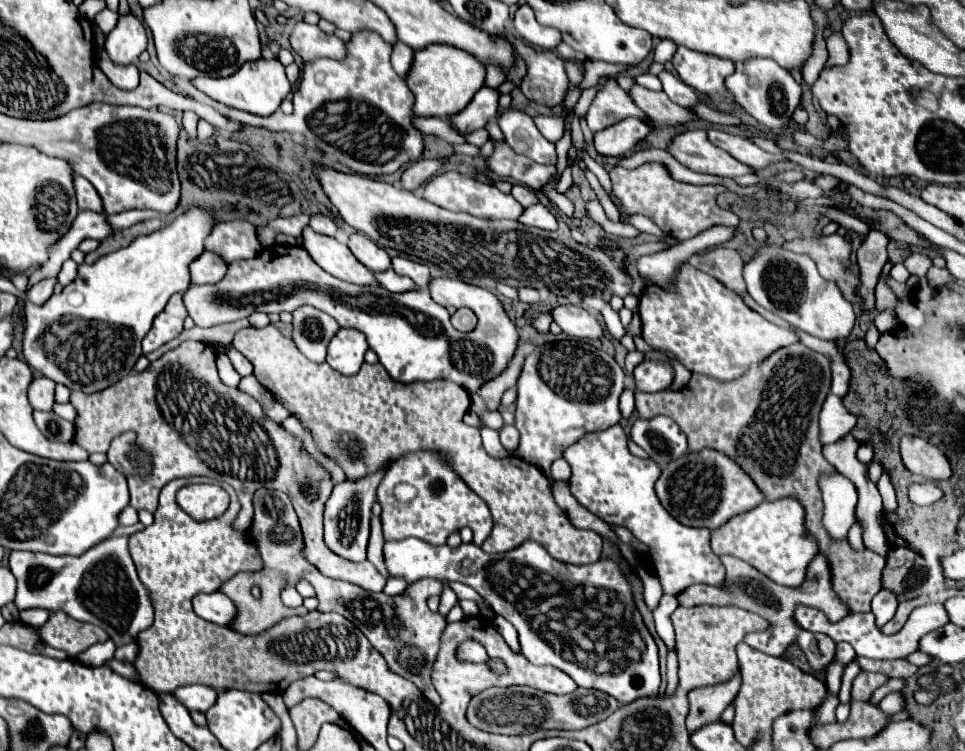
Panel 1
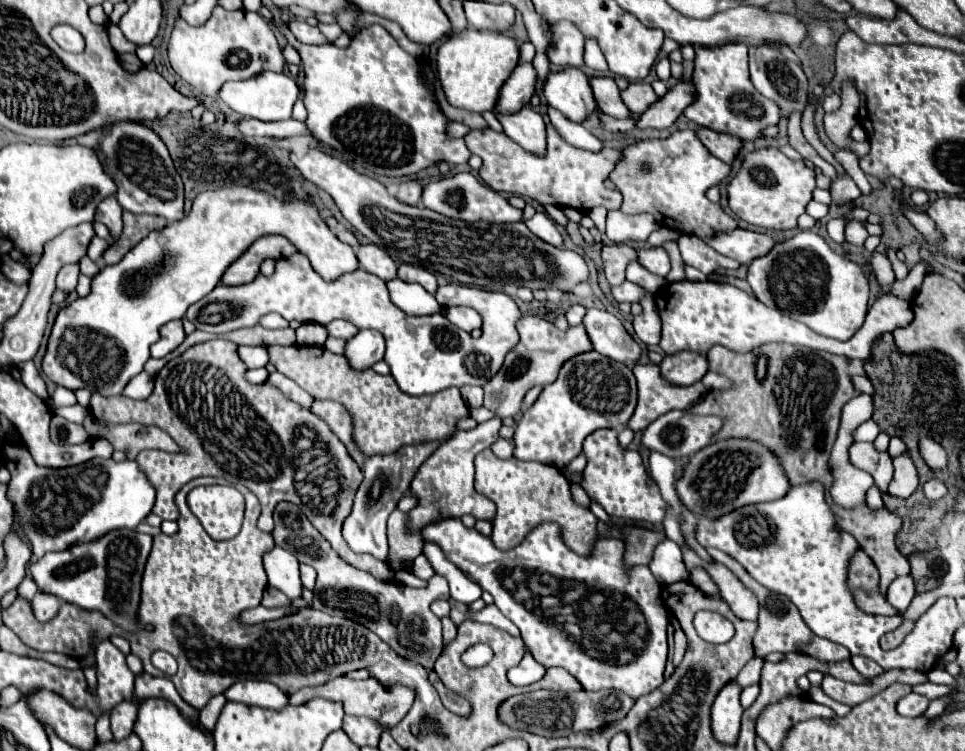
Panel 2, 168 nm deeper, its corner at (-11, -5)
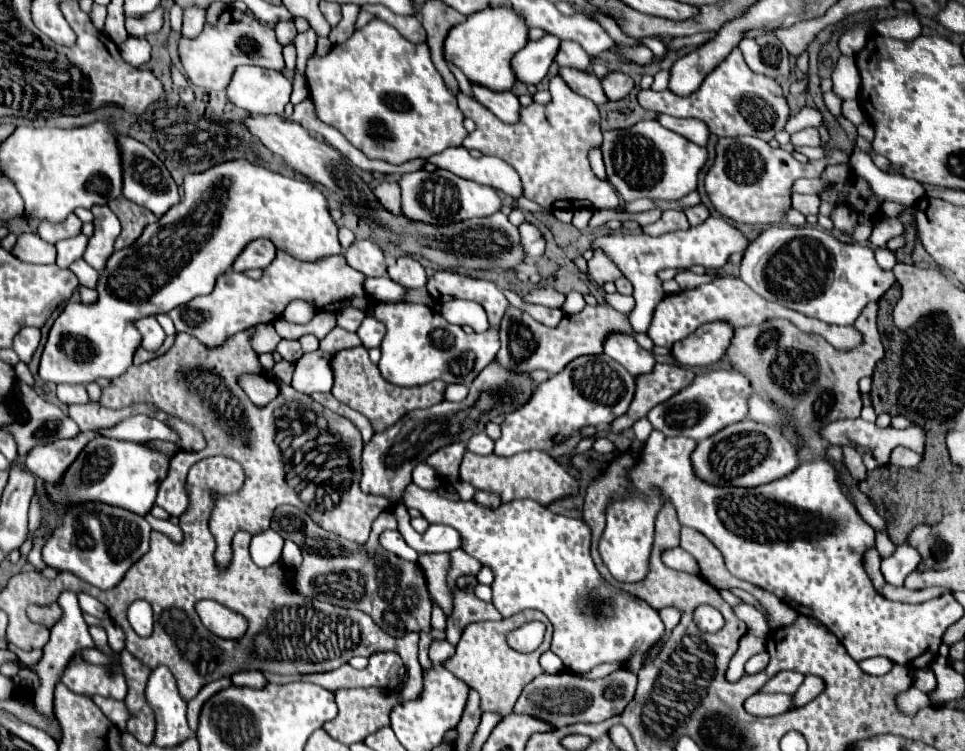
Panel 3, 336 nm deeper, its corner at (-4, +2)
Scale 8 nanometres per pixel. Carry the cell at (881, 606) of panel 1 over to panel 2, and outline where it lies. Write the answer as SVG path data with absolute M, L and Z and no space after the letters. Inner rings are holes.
M901 576L899 580L891 582L891 588L887 592L887 602L899 614L903 614L909 608L909 602L911 602L913 596L915 596L915 584L913 584L911 576Z

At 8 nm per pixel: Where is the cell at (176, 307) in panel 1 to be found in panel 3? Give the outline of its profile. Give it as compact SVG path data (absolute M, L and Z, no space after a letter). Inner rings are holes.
M142 317L142 319L134 321L134 327L142 335L140 345L144 349L148 349L148 351L156 351L164 343L164 339L166 339L164 329L160 327L160 323L154 317Z

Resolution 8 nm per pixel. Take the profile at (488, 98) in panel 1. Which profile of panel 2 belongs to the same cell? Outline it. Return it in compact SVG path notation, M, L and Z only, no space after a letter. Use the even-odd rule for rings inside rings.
M519 62L517 68L511 72L509 80L501 86L493 114L499 116L519 112L531 100L533 84L535 84L535 70L527 62Z

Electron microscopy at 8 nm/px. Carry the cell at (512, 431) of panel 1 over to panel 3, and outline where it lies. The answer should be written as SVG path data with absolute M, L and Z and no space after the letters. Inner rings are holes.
M478 433L466 443L466 451L476 455L490 455L494 451L494 441L486 433Z

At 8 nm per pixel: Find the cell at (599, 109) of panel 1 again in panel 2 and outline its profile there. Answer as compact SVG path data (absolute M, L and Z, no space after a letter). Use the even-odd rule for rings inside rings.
M601 76L601 78L591 78L591 88L595 94L595 100L599 108L613 118L627 120L631 118L631 110L625 106L621 98L621 90L617 88L615 80L611 76Z

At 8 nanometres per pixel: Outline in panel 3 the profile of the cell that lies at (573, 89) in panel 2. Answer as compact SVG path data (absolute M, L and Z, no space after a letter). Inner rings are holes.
M562 77L550 79L552 101L548 105L532 103L520 109L520 123L500 123L500 119L466 93L458 93L458 105L464 117L474 119L476 131L464 139L466 149L478 149L482 155L494 155L510 163L522 181L522 195L544 209L614 209L618 193L608 181L600 181L588 161L588 151L602 145L598 107L564 85Z

